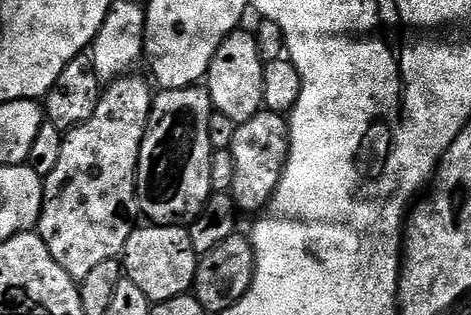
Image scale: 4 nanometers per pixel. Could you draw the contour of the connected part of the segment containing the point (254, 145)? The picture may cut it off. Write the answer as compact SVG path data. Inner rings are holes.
M262 111L257 113L250 121L242 121L236 126L233 133L233 189L231 196L238 210L256 214L264 210L277 190L281 172L285 169L285 159L289 154L289 123L282 114Z

